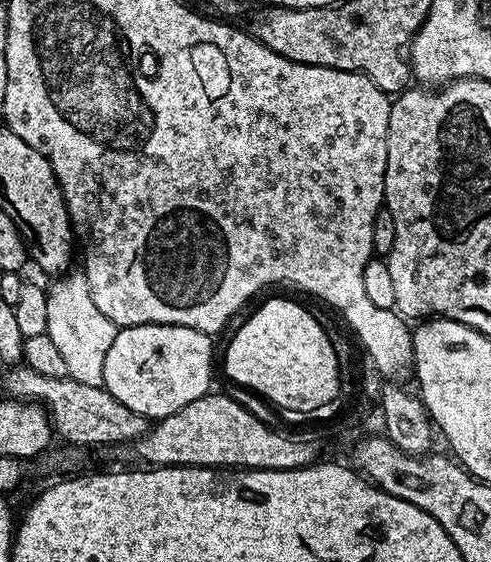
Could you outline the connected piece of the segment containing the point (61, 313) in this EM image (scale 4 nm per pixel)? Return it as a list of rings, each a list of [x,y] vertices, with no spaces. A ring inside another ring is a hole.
[[[83,270],[68,271],[50,281],[51,288],[46,289],[49,302],[49,322],[46,335],[53,338],[57,350],[65,357],[68,377],[72,380],[84,380],[89,386],[103,387],[105,378],[105,354],[109,354],[109,346],[113,346],[113,338],[117,325],[93,303],[89,294],[87,273]]]

